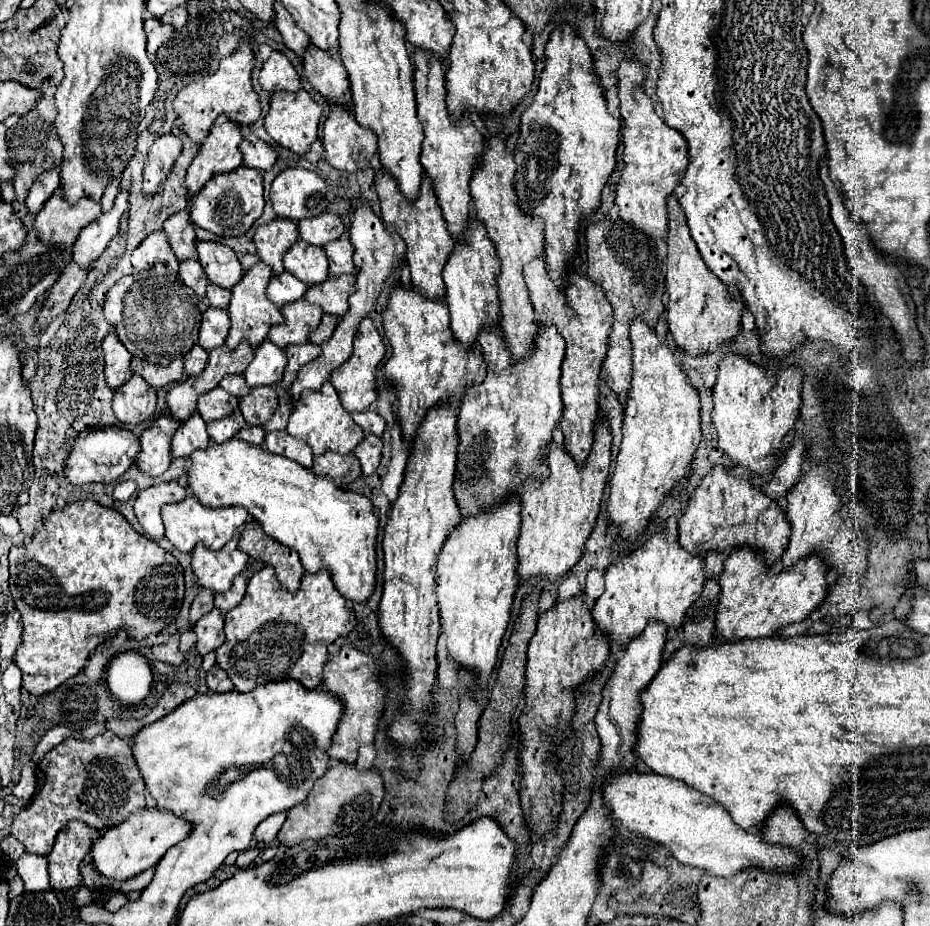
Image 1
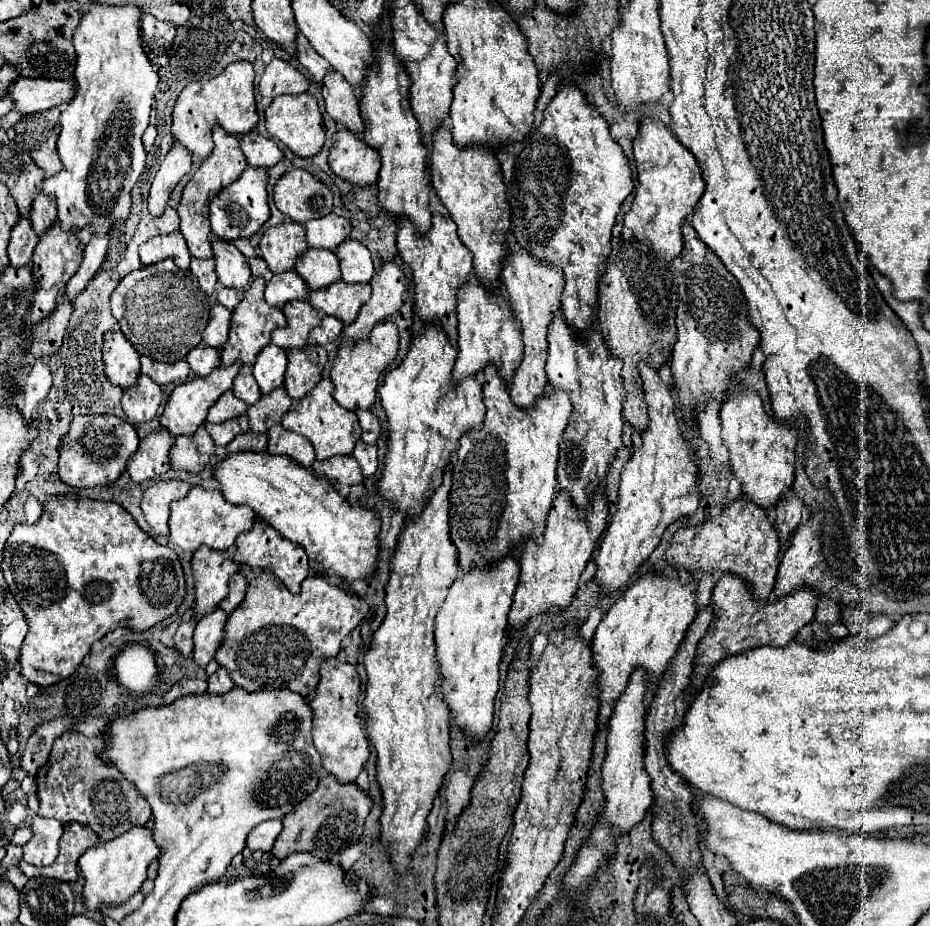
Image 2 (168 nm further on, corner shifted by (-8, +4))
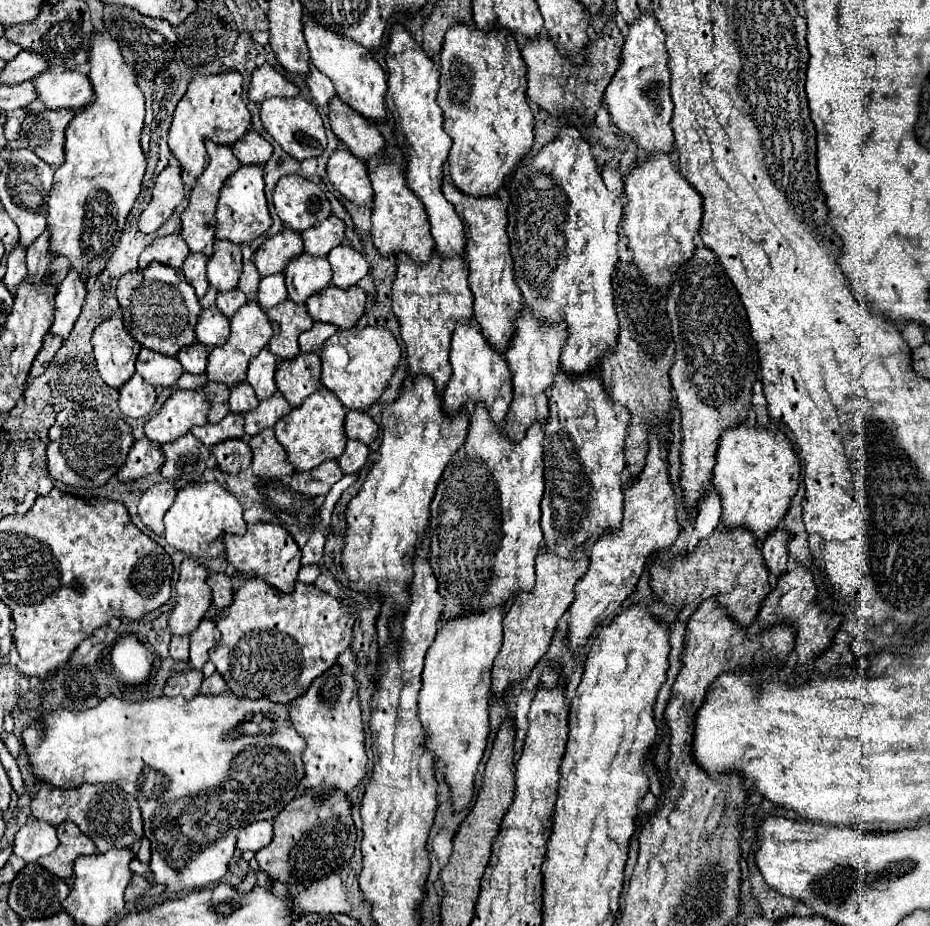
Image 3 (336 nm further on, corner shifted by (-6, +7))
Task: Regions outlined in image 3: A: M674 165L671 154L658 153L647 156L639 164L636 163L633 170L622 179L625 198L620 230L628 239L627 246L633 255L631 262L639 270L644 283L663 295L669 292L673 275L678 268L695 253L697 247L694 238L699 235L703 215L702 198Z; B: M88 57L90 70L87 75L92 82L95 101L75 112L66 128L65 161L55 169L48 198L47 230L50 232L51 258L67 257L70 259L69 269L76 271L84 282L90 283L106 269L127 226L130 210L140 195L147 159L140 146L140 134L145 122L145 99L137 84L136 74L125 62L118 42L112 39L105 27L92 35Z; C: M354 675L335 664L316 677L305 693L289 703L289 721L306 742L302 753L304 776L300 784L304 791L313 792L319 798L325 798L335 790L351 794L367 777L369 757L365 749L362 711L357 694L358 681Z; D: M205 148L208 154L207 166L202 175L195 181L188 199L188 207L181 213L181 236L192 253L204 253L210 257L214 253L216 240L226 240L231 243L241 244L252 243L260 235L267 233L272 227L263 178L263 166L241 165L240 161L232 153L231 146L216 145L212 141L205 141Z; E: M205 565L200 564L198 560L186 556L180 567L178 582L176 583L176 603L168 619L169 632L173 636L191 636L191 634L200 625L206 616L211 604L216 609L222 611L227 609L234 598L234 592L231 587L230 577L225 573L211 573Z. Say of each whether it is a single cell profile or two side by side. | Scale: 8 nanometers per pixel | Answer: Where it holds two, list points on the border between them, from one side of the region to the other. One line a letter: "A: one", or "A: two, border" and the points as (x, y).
A: one
B: one
C: one
D: two, border (241, 166), (223, 183), (218, 193), (214, 233), (217, 239)
E: two, border (209, 572), (206, 584), (210, 590), (212, 603)

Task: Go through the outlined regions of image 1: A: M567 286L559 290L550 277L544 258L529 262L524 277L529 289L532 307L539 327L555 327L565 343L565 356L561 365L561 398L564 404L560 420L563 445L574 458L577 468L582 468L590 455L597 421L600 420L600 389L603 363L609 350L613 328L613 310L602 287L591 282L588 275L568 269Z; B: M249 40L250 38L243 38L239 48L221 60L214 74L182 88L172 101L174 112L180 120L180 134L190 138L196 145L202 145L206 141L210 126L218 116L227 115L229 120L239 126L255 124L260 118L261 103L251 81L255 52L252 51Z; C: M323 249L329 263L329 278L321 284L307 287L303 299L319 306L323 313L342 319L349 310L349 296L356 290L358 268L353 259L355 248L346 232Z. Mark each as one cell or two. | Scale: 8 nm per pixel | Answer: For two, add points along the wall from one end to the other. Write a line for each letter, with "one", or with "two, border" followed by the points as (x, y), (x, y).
A: one
B: one
C: two, border (356, 275), (343, 274), (337, 277), (329, 277)

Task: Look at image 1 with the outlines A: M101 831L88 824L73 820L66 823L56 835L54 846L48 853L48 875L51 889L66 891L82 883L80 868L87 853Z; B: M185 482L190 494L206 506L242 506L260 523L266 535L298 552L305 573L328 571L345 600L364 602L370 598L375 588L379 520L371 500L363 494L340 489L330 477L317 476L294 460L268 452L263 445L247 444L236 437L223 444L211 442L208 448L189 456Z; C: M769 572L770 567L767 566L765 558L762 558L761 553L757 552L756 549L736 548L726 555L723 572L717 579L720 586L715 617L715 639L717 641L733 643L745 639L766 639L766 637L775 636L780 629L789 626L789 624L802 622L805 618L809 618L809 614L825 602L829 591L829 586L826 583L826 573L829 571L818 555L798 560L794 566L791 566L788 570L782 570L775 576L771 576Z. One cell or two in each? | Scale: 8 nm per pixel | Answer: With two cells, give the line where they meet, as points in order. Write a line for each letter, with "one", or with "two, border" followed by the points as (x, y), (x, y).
A: one
B: one
C: one

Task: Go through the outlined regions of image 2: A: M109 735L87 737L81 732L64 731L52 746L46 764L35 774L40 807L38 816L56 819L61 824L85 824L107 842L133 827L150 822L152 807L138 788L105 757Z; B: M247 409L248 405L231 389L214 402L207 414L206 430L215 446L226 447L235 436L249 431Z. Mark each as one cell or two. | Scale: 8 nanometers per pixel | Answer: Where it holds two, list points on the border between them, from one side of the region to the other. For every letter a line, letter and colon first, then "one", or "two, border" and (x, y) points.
A: one
B: two, border (244, 415), (225, 419), (219, 423), (206, 422)

